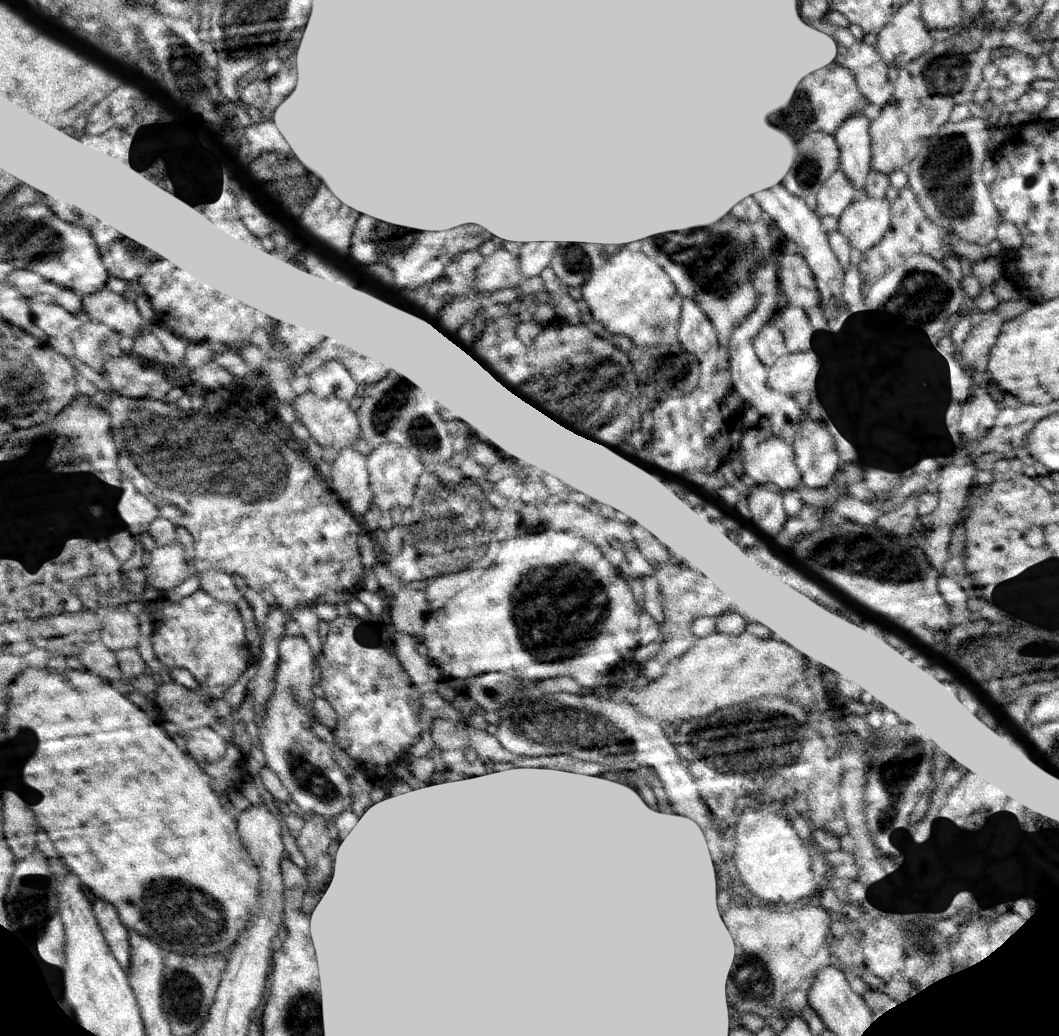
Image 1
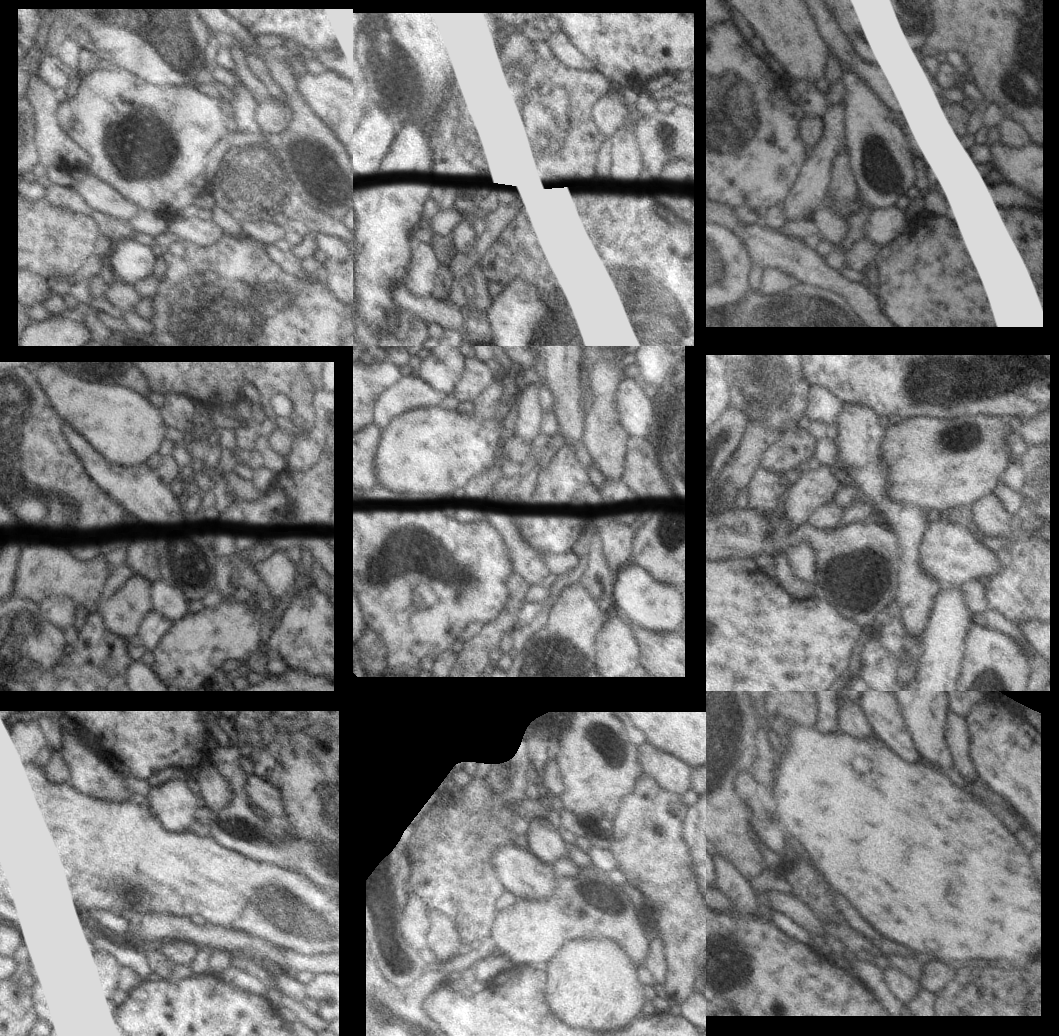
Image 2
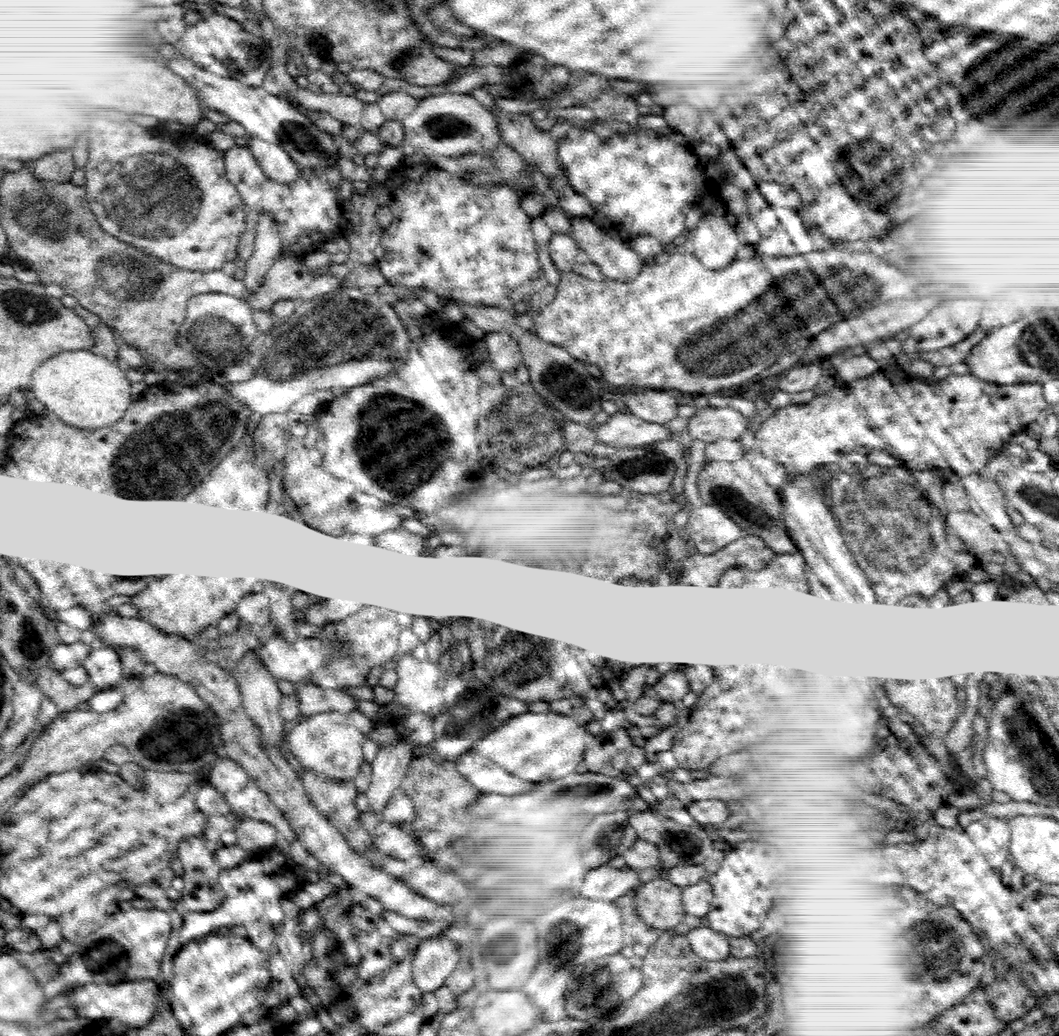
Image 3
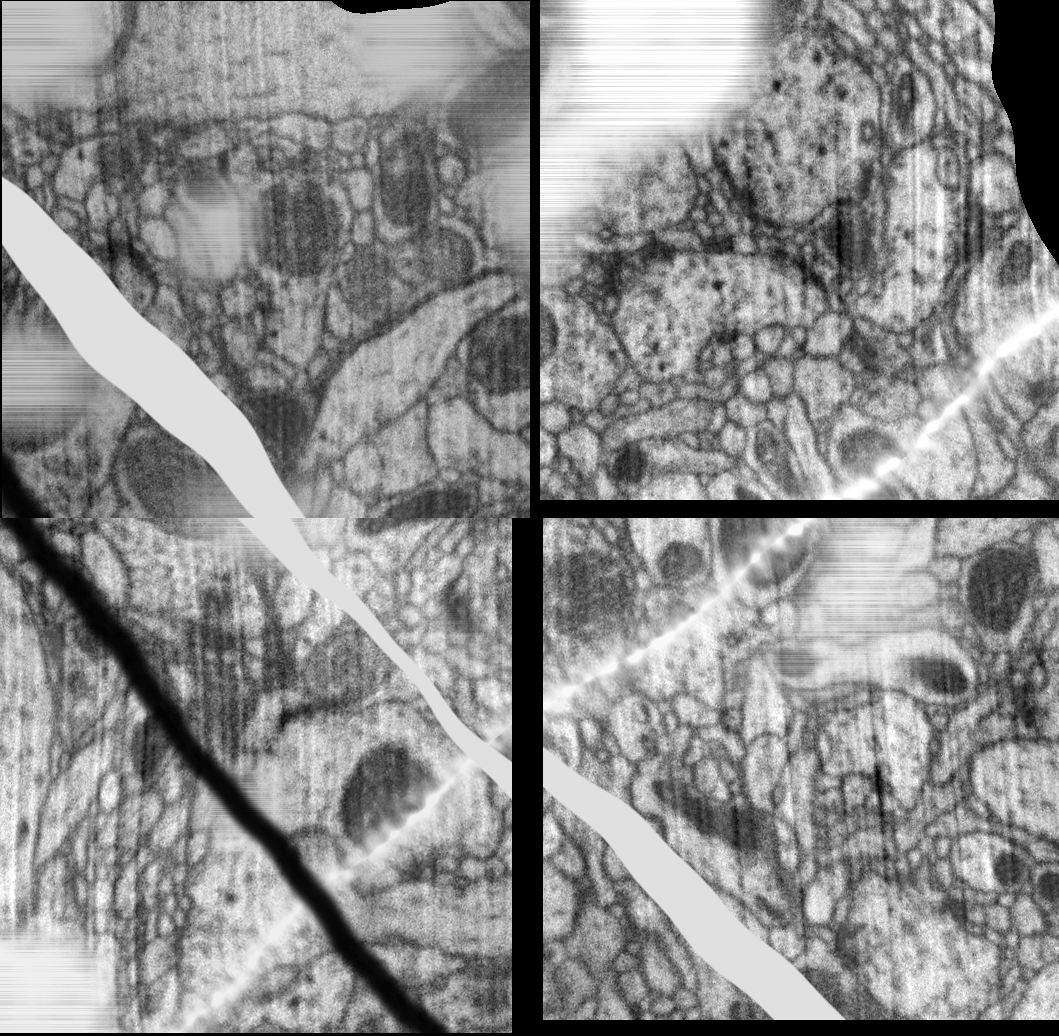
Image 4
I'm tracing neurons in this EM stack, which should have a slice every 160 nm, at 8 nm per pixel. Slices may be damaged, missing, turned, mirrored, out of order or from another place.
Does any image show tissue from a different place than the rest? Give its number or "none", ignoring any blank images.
none

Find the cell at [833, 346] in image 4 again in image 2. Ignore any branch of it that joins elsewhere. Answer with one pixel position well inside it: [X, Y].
[142, 682]

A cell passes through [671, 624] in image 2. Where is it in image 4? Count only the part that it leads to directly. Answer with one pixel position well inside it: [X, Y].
[916, 553]

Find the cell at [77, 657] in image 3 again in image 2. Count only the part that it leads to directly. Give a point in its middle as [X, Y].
[796, 447]

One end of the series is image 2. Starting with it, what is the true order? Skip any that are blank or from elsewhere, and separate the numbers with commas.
2, 3, 1, 4

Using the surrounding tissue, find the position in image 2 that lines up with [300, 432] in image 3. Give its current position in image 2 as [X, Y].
[53, 79]

